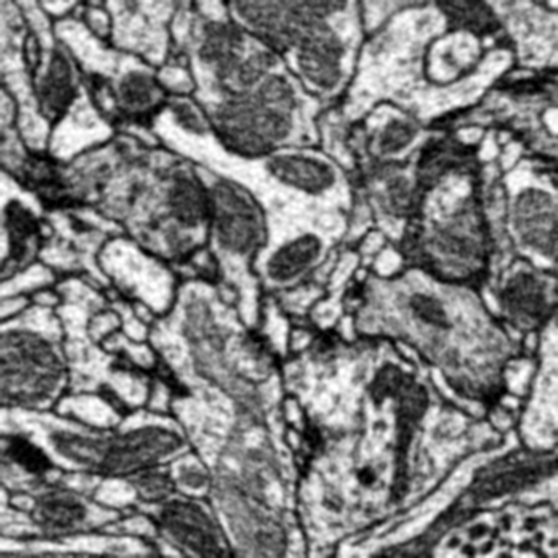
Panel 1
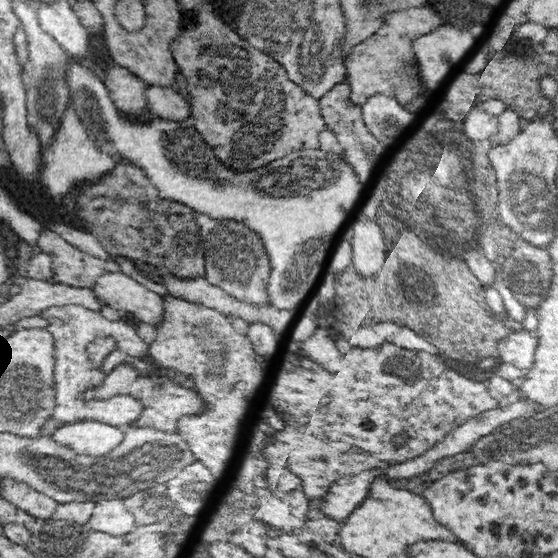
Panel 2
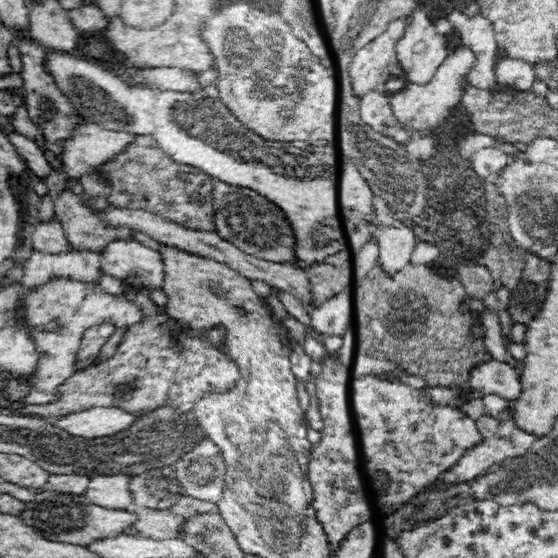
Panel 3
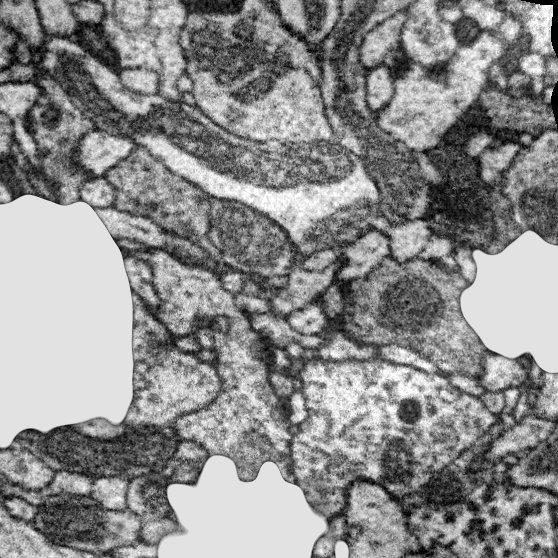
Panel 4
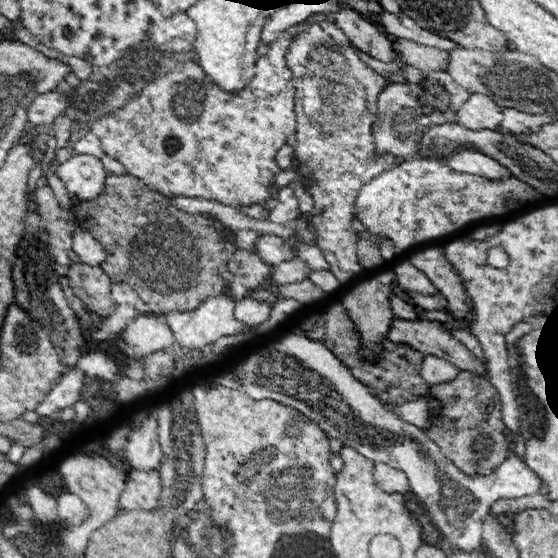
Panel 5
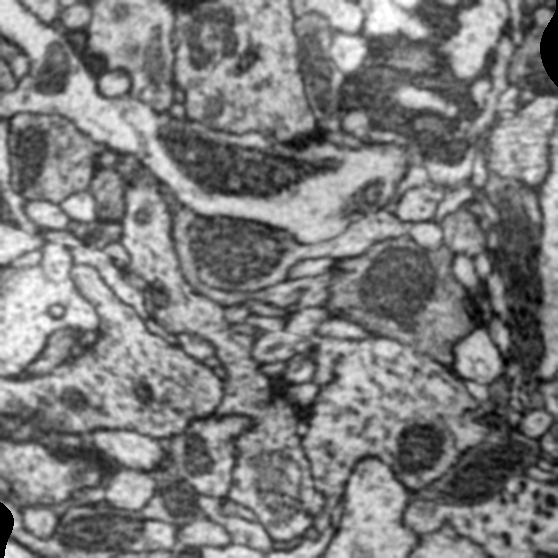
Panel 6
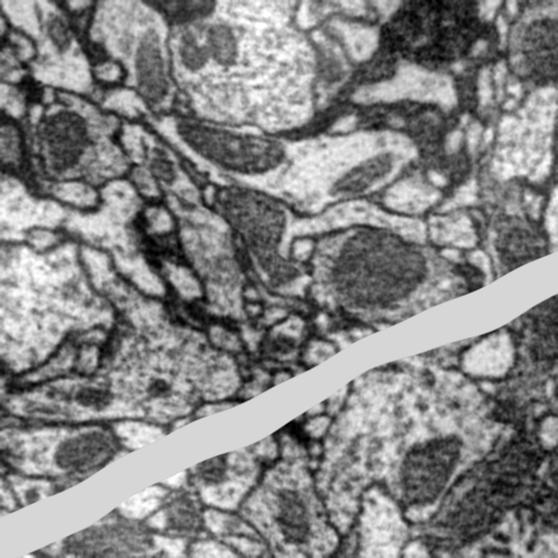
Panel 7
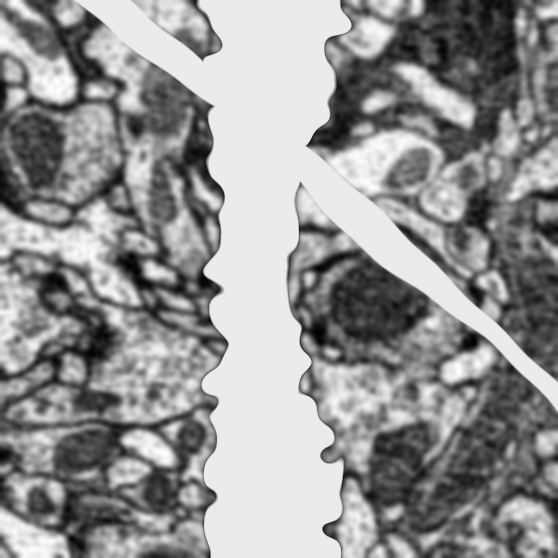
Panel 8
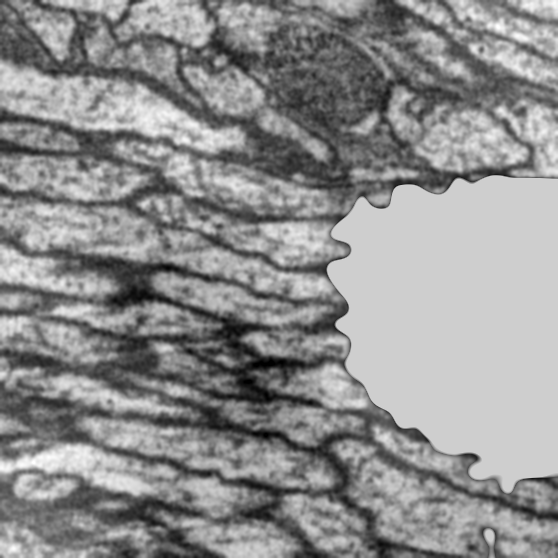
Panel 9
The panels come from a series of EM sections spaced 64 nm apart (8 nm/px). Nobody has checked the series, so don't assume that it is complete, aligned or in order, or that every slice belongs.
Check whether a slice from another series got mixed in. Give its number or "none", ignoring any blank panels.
9

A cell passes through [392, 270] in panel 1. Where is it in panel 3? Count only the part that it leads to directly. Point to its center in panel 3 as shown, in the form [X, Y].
[396, 245]

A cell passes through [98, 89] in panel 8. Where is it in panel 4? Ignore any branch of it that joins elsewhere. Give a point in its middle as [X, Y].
[142, 81]

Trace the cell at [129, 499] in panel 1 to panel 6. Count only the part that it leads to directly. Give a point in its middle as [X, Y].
[130, 490]

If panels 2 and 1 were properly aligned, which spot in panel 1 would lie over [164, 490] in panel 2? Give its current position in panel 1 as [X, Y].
[166, 472]

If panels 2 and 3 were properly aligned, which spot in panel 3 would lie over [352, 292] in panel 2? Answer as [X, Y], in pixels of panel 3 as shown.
[366, 293]

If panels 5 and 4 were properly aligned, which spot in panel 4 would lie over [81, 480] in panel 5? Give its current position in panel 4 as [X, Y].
[437, 35]

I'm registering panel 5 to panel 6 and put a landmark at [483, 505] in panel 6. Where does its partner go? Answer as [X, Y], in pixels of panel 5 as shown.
[132, 38]

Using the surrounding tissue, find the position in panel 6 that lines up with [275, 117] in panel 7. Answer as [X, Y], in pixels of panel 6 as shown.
[276, 123]

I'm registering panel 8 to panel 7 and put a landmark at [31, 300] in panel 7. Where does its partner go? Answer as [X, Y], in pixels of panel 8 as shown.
[13, 317]

